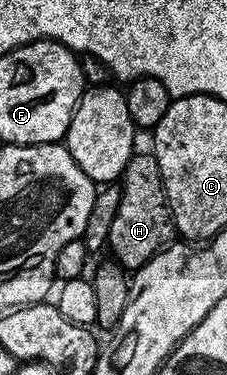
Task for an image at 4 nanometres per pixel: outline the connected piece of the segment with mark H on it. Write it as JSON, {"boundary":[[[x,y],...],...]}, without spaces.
{"boundary":[[[154,153],[132,154],[123,170],[121,202],[117,208],[117,216],[113,216],[113,224],[109,228],[106,245],[109,251],[111,250],[110,257],[127,272],[140,270],[152,256],[168,245],[176,234],[175,222],[171,218],[171,205],[167,203],[167,193],[163,187],[161,168]]]}

